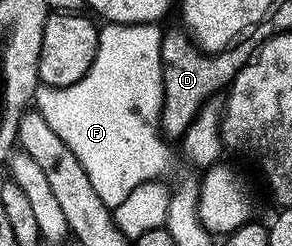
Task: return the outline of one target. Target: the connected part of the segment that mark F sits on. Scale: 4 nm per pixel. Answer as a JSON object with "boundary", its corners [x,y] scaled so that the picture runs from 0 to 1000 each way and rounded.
{"boundary":[[[363,98],[336,126],[336,191],[329,195],[329,244],[315,244],[315,276],[301,276],[301,293],[274,325],[260,325],[260,341],[243,350],[147,350],[134,346],[127,374],[116,382],[113,427],[151,472],[151,488],[164,488],[164,504],[178,504],[178,537],[192,537],[192,553],[205,553],[205,569],[219,569],[219,585],[233,585],[233,602],[247,602],[247,618],[260,618],[260,650],[274,650],[274,667],[288,667],[288,699],[301,699],[301,732],[315,732],[315,764],[329,764],[329,797],[342,797],[342,813],[356,813],[356,829],[380,846],[404,837],[411,813],[425,813],[425,797],[438,797],[445,780],[479,748],[521,740],[558,720],[555,703],[582,675],[582,610],[572,565],[548,541],[541,508],[541,476],[555,451],[555,248],[548,244],[548,179],[562,134],[558,110],[541,98]]]}

